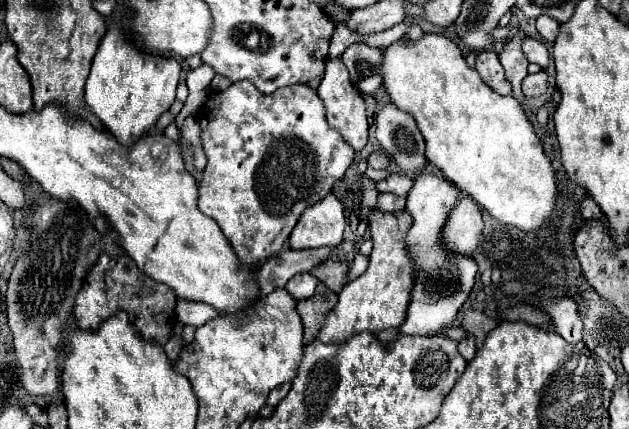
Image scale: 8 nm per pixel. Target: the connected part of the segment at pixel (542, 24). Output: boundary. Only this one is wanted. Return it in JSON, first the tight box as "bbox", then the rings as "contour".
{"bbox":[536,16,560,44],"contour":[[[540,16],[540,18],[536,18],[536,28],[538,28],[540,36],[544,38],[544,42],[552,44],[554,38],[558,36],[560,24],[554,18],[550,18],[550,16]]]}

